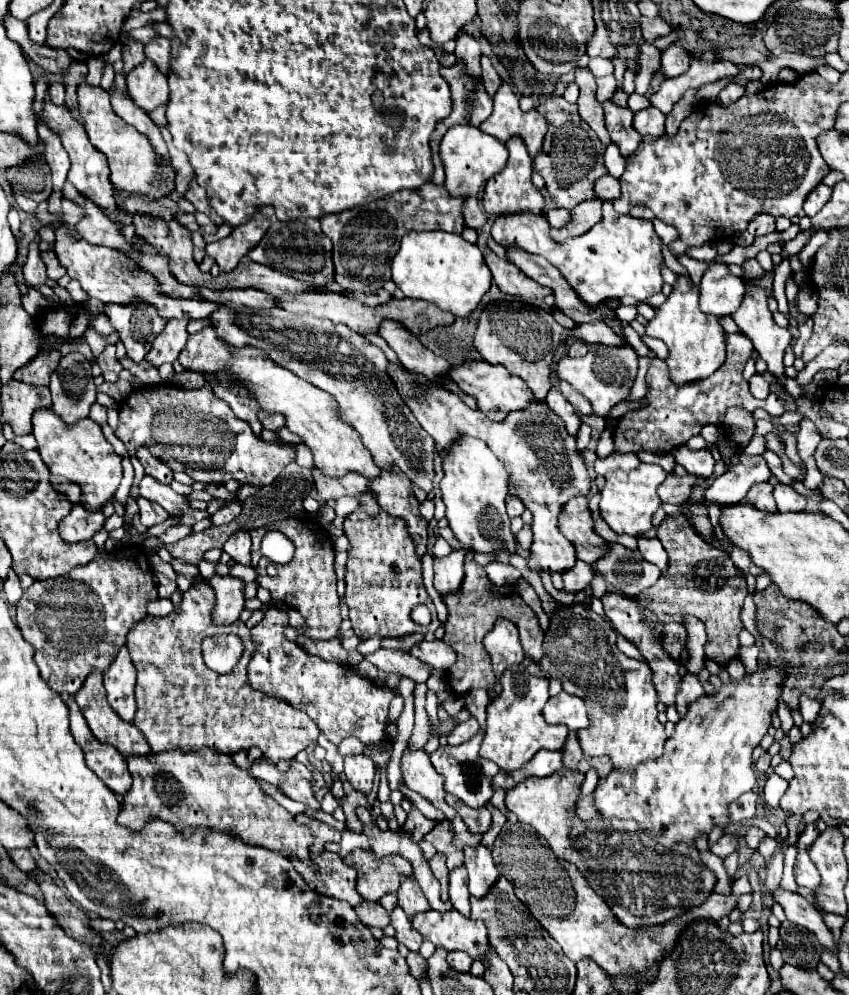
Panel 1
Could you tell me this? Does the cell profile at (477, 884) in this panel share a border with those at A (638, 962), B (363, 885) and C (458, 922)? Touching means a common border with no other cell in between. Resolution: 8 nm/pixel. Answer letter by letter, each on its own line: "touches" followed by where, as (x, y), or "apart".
A: touches (495, 863)
B: apart
C: apart

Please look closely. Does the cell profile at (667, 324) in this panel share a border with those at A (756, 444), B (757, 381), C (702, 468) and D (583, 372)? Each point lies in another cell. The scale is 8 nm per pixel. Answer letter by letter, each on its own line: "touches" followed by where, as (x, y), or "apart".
A: apart
B: apart
C: apart
D: apart

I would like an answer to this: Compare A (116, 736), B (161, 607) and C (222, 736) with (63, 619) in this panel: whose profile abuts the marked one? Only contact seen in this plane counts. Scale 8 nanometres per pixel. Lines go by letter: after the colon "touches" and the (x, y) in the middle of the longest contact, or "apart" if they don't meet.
A: touches (87, 677)
B: touches (148, 603)
C: touches (131, 629)

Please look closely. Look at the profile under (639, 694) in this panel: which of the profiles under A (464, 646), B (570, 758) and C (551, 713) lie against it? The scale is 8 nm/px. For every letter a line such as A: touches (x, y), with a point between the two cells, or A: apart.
A: touches (542, 648)
B: touches (579, 744)
C: touches (585, 707)

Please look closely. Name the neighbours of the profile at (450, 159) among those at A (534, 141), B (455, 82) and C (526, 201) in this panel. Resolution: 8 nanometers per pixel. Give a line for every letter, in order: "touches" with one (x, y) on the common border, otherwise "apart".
A: touches (490, 135)
B: touches (456, 125)
C: touches (501, 170)

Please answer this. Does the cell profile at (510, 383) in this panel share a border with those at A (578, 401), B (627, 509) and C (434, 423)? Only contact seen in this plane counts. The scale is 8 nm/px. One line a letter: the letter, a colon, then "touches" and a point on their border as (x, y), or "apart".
A: apart
B: apart
C: touches (507, 414)

